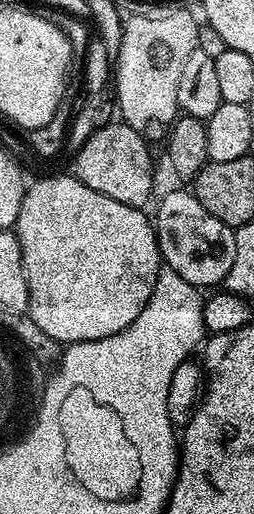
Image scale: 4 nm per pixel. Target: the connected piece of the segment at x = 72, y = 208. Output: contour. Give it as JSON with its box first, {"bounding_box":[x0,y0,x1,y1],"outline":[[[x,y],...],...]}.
{"bounding_box":[16,175,164,343],"outline":[[[67,175],[67,177],[42,177],[35,185],[31,184],[27,188],[20,207],[16,232],[18,242],[22,248],[24,271],[28,279],[28,295],[30,296],[28,315],[36,323],[36,327],[40,327],[40,331],[52,335],[52,339],[56,339],[59,343],[99,341],[105,337],[124,332],[136,319],[136,315],[140,315],[140,311],[144,311],[144,307],[152,295],[152,287],[156,287],[158,274],[164,268],[162,255],[158,251],[158,235],[155,226],[152,224],[151,218],[149,221],[145,217],[146,215],[143,210],[128,207],[124,203],[116,203],[116,199],[108,199],[108,195],[100,195],[100,191],[92,191],[92,187],[88,187],[73,175]]]}

